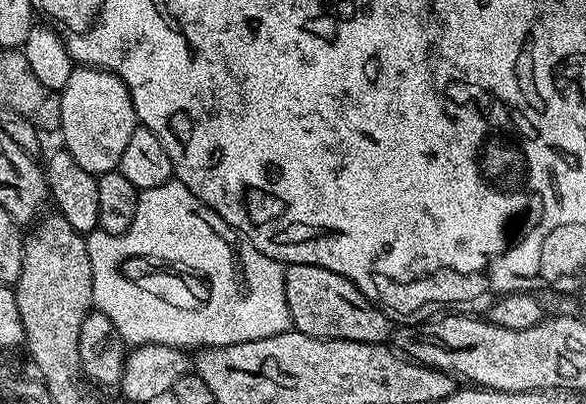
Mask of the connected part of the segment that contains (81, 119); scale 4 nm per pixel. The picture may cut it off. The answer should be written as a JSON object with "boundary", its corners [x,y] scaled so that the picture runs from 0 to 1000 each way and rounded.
{"boundary":[[[128,161],[99,238],[106,361],[154,433],[167,438],[198,421],[206,379],[213,379],[213,359],[220,359],[220,339],[227,339],[234,312],[230,262],[206,191],[166,166]]]}

